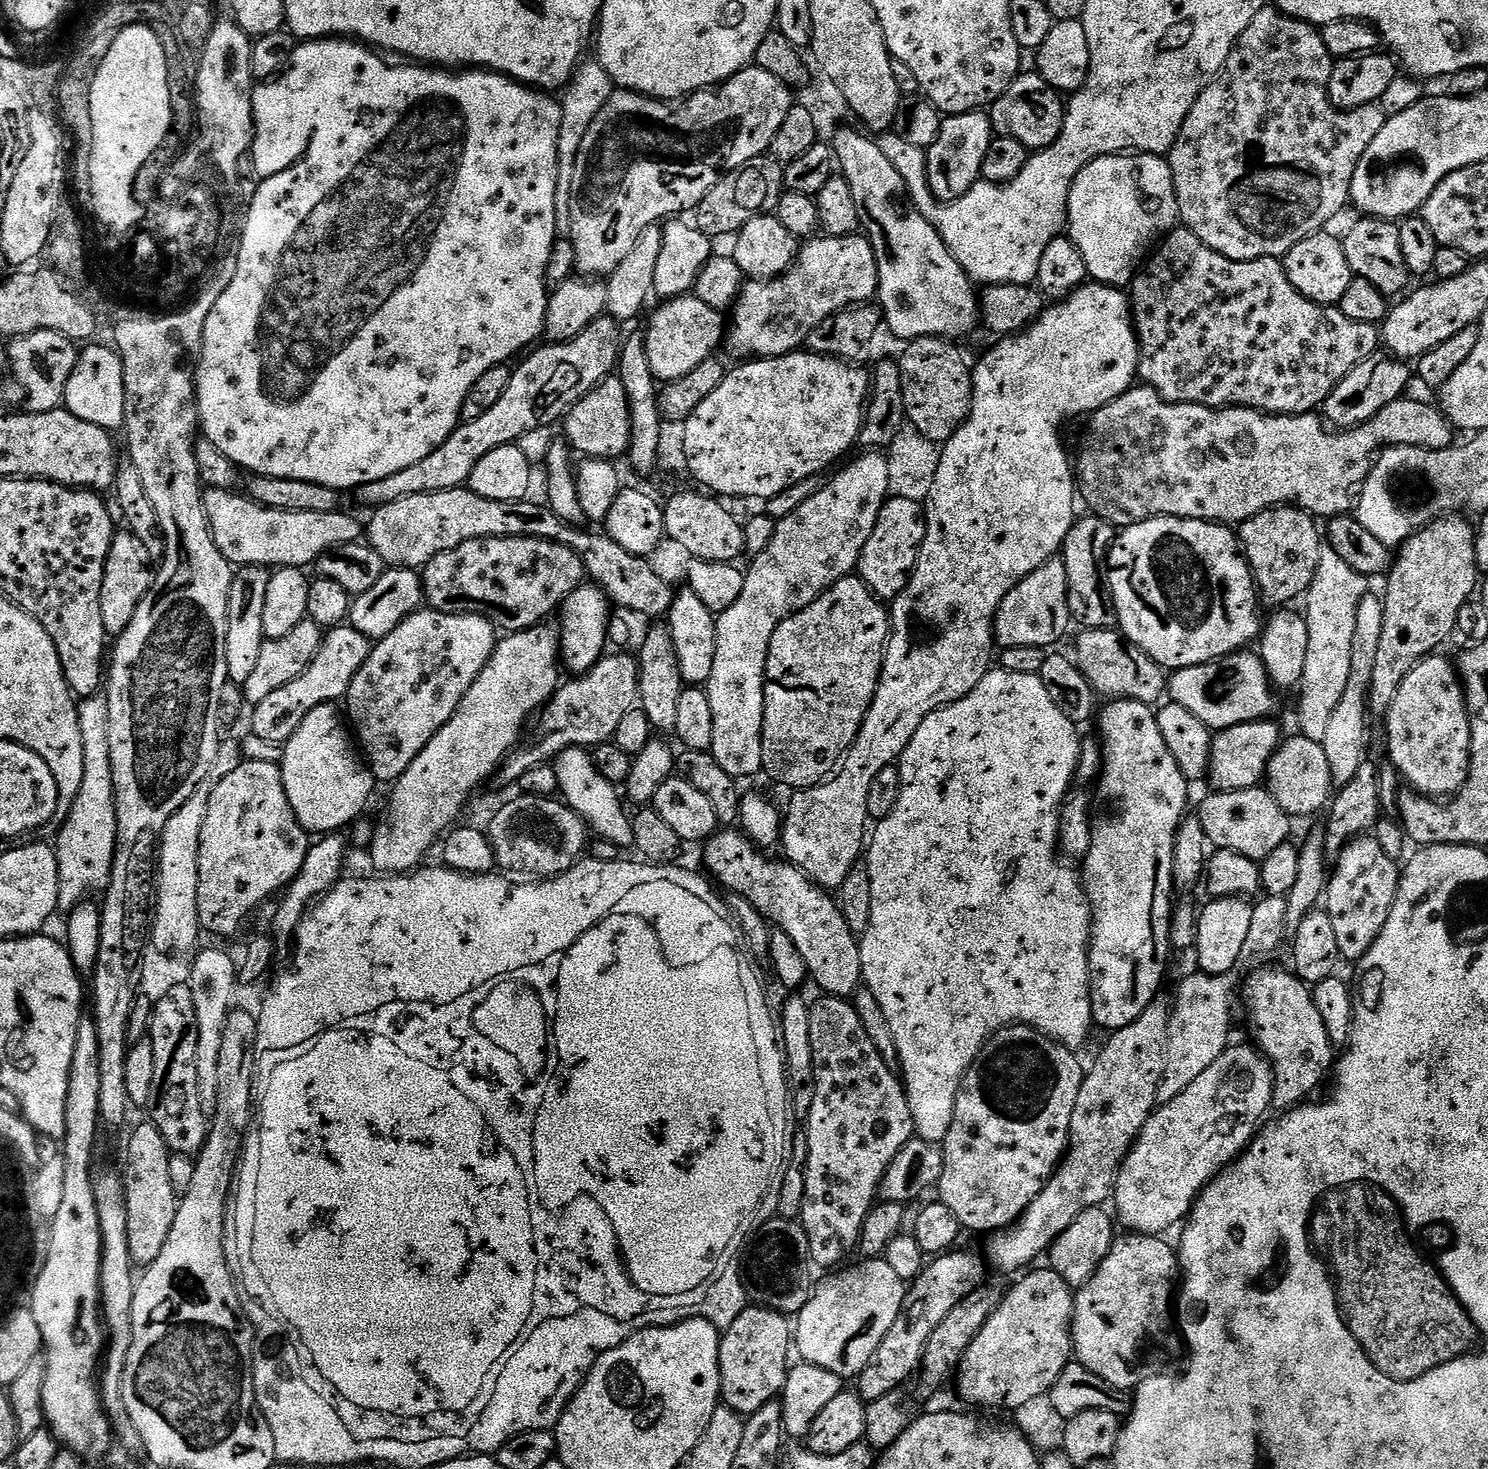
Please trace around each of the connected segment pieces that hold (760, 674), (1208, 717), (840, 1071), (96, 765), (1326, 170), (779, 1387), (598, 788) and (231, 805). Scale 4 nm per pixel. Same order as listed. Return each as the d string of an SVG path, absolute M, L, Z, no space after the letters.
M868 450L863 454L865 456L858 457L853 464L846 465L829 484L827 482L821 483L818 494L814 494L814 498L806 498L806 502L802 502L802 506L798 506L798 510L794 510L794 514L790 514L785 520L777 523L774 530L774 539L770 541L770 546L766 546L766 550L762 550L762 554L754 557L751 561L752 565L747 565L742 594L738 594L738 602L734 602L734 606L730 606L730 610L721 612L716 616L718 650L714 650L714 670L708 679L706 691L710 698L710 711L714 714L714 742L710 751L712 757L718 762L718 766L722 766L722 770L726 770L726 774L737 778L756 775L759 777L761 775L764 766L762 762L762 738L760 737L762 726L764 725L764 671L768 661L770 638L774 638L774 630L778 630L778 626L787 616L791 616L793 612L800 612L806 606L810 606L826 589L833 588L842 578L853 575L857 571L860 555L862 554L862 546L866 546L866 541L868 541L870 534L874 530L874 522L878 522L878 514L882 510L885 500L889 499L890 475L887 470L887 455L881 454L876 450Z
M1252 650L1234 652L1209 664L1175 669L1168 676L1166 692L1171 703L1190 710L1194 718L1202 718L1205 726L1213 730L1269 719L1276 708L1277 693L1272 679L1266 674L1266 666L1259 655Z
M827 994L819 997L821 1000L812 1000L810 1004L810 1047L814 1049L814 1102L810 1106L810 1114L806 1119L806 1131L808 1134L808 1161L804 1177L806 1178L806 1190L802 1198L802 1210L799 1223L804 1225L808 1235L808 1255L813 1265L821 1264L824 1268L835 1269L843 1265L851 1252L857 1251L862 1226L878 1200L879 1186L883 1176L887 1174L887 1168L894 1160L895 1155L914 1137L912 1127L912 1115L908 1105L908 1096L904 1093L904 1085L901 1077L886 1062L882 1062L882 1054L874 1050L874 1042L870 1042L870 1034L866 1034L866 1026L862 1026L862 1018L858 1018L856 1007L847 999L830 996Z
M107 695L83 697L76 709L81 731L82 780L78 796L70 806L66 822L55 833L54 847L58 858L60 908L71 910L92 895L103 893L112 873L116 857L116 791L112 785L110 766L110 706Z
M1265 6L1258 14L1254 14L1254 22L1242 30L1234 50L1230 50L1230 58L1226 58L1226 66L1216 75L1216 79L1200 92L1200 96L1190 106L1190 114L1186 114L1186 122L1182 122L1182 130L1178 130L1178 138L1167 154L1168 165L1174 178L1176 201L1180 211L1179 223L1188 228L1218 254L1231 260L1257 260L1267 256L1283 258L1302 238L1312 236L1315 232L1327 229L1328 223L1349 203L1352 195L1352 179L1354 170L1358 170L1358 162L1362 162L1362 154L1366 154L1370 142L1378 138L1378 130L1382 130L1385 115L1379 103L1358 106L1349 112L1342 112L1333 106L1328 97L1328 83L1332 73L1334 58L1330 50L1326 50L1324 33L1317 25L1307 24L1301 20L1290 18L1277 8Z
M748 1306L720 1337L720 1400L747 1418L777 1399L784 1389L790 1361L788 1348L794 1344L794 1328L789 1317L769 1308Z
M571 748L570 750L566 750L556 757L554 767L558 774L559 795L562 797L563 803L574 809L595 835L597 832L598 835L596 836L601 841L612 843L620 850L631 849L634 842L634 826L632 825L629 813L624 813L625 801L622 799L622 796L622 801L620 801L620 796L616 793L619 792L617 785L606 782L606 778L602 778L602 774L598 774L598 766L594 766L591 751L586 748Z
M241 759L238 770L226 774L218 786L214 786L214 794L210 794L210 802L206 806L206 818L202 822L202 834L200 835L200 845L198 846L198 918L200 927L205 933L213 932L216 936L232 936L244 924L244 919L259 906L263 900L268 900L272 895L288 887L292 879L302 870L302 862L306 858L310 847L310 834L305 830L294 810L290 806L290 798L286 798L286 786L280 773L280 764L277 762L254 762L253 760Z

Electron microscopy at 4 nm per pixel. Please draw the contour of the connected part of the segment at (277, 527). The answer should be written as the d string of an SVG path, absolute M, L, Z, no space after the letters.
M205 487L203 494L214 542L233 566L307 569L315 565L322 553L343 544L355 544L362 536L361 521L359 524L344 510L330 514L286 514L286 510L270 510L255 504L236 490Z

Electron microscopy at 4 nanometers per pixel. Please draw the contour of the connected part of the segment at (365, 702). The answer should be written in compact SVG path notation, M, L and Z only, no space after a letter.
M421 610L413 616L406 617L398 626L394 626L394 630L390 630L390 634L386 634L386 638L373 643L372 652L366 658L362 670L358 670L358 674L354 674L354 682L350 682L350 690L346 697L346 705L348 704L346 720L355 739L356 736L360 739L361 749L359 748L359 751L362 756L362 751L364 751L363 759L366 761L367 771L372 774L373 781L380 783L381 780L385 786L391 785L399 780L400 775L410 766L410 762L414 762L414 758L418 758L418 754L422 754L422 750L426 750L426 742L430 742L430 738L434 738L434 734L438 734L438 730L442 730L442 726L446 726L446 722L450 722L450 718L454 718L454 710L458 710L466 690L470 690L470 686L474 686L474 678L478 678L478 674L482 674L486 662L490 662L497 643L498 629L486 617L475 616L472 612L433 612L431 610Z

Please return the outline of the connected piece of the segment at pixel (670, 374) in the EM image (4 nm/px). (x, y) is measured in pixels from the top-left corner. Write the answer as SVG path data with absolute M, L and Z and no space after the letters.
M695 294L679 296L673 300L663 301L659 305L661 308L648 320L648 328L644 332L644 345L646 346L646 359L650 362L650 370L656 376L657 381L667 382L677 380L690 370L702 366L717 351L716 347L721 347L726 336L726 320L721 313L714 311L706 302L702 302Z

